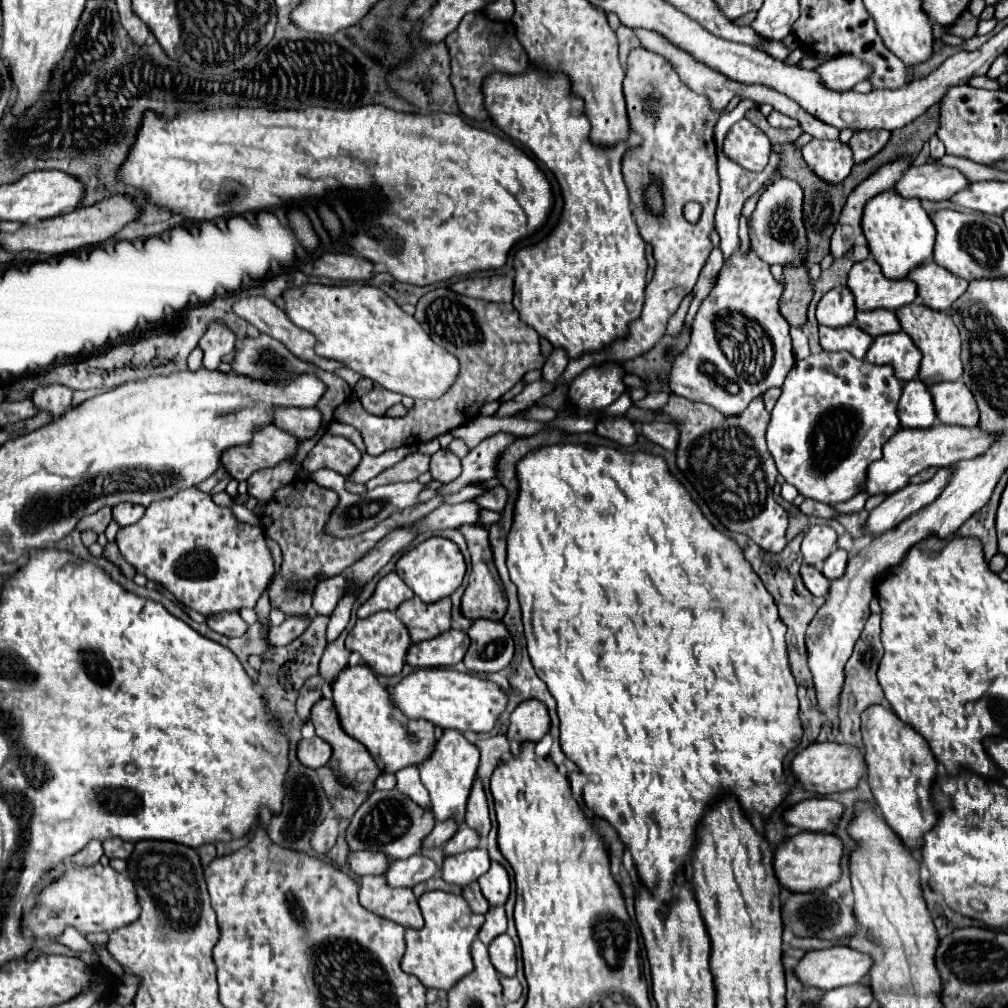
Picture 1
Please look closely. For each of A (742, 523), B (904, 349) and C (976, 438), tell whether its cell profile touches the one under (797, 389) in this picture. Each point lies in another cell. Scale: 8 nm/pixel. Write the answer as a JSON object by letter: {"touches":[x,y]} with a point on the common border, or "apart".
{"A":{"touches":[767,446]},"B":{"touches":[885,364]},"C":{"touches":[878,459]}}

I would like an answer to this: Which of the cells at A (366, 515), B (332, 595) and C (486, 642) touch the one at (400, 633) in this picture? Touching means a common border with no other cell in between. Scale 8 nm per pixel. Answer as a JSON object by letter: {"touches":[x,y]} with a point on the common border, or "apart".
{"A":"apart","B":"apart","C":"apart"}

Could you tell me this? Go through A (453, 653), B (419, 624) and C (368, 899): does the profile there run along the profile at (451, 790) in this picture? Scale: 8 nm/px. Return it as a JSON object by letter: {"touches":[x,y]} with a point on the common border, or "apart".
{"A":"apart","B":"apart","C":"apart"}

